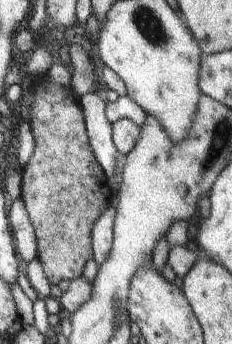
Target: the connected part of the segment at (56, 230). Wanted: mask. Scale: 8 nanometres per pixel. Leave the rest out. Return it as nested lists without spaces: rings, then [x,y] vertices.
[[[46,75],[41,76],[28,94],[32,104],[30,106],[30,120],[31,130],[35,139],[35,148],[29,164],[22,168],[21,172],[21,200],[25,205],[30,223],[32,224],[36,243],[37,243],[37,260],[42,266],[44,275],[50,285],[58,285],[62,280],[72,281],[74,278],[80,277],[83,274],[85,265],[93,258],[93,251],[91,248],[91,231],[96,220],[106,211],[109,206],[109,200],[112,198],[111,188],[107,185],[107,179],[102,171],[102,168],[98,165],[93,151],[90,149],[89,139],[85,128],[85,117],[83,109],[78,100],[73,97],[71,88],[64,86],[56,86],[56,84],[50,84]]]

